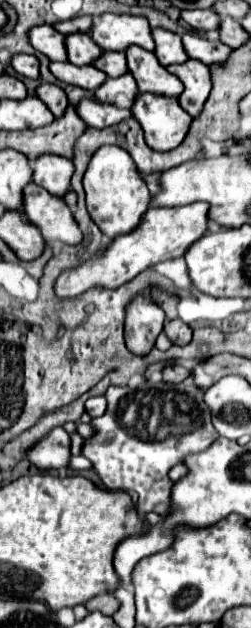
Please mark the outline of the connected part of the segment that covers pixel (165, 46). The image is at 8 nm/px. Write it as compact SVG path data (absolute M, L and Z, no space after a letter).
M154 29L152 37L156 41L156 57L160 61L160 65L168 67L172 63L186 63L190 57L186 55L184 47L180 45L180 35L172 33L172 31L164 31L164 29Z

